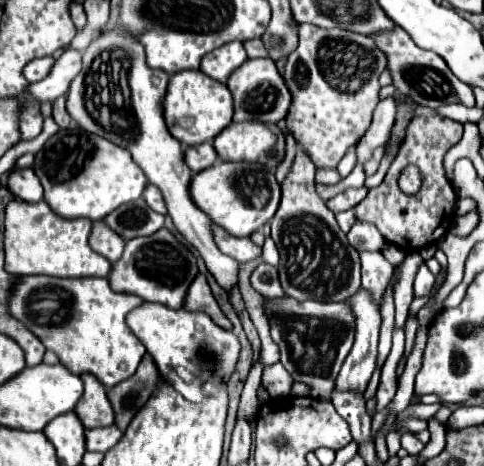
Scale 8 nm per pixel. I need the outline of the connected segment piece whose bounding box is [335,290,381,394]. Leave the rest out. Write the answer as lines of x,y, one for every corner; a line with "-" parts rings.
359,290
351,300
351,308
353,308
353,314
357,318
357,330
355,330
355,342
353,342
353,348
349,352
349,356
345,358
343,366
341,366
341,372
335,380
335,390
353,390
357,394
363,394
369,380
371,380
371,374
377,366
377,342
379,342
379,326
381,326
381,314
379,314
379,308
375,308
375,304
371,302
371,296
365,294
365,290

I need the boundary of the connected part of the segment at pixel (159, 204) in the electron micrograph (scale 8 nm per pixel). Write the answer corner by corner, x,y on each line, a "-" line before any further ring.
149,184
149,186
143,190
143,198
145,198
147,206
151,206
151,210
155,210
155,212
159,212
159,214
167,214
163,196
159,194
159,188
157,188
157,186

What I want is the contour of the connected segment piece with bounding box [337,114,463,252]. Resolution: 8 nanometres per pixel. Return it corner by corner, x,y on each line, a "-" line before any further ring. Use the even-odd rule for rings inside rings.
441,114
415,116
411,120
411,126
407,128
407,138
405,138
397,158
393,160
385,180
377,188
369,190
369,194
365,196
365,200
361,204
357,204
355,208
351,208
347,212
337,214
337,222
339,222
341,230
347,234
355,222
371,222
379,228
379,232
387,238
387,242
399,246
405,252
407,252
407,248
411,248
411,250
423,248
431,242
437,242
441,236
445,236
449,230
449,224
453,220
453,206
455,206
457,194
445,176
443,158
445,158
447,150
461,140
461,136
463,136
463,124
459,124
455,120
449,120
-
407,164
415,164
423,172
423,186
413,196
403,194
397,186
399,174

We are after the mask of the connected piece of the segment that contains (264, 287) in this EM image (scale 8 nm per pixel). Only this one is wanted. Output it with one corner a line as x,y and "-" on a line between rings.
259,264
251,274
251,286
265,298
283,298
285,292
279,284
277,268
269,264

